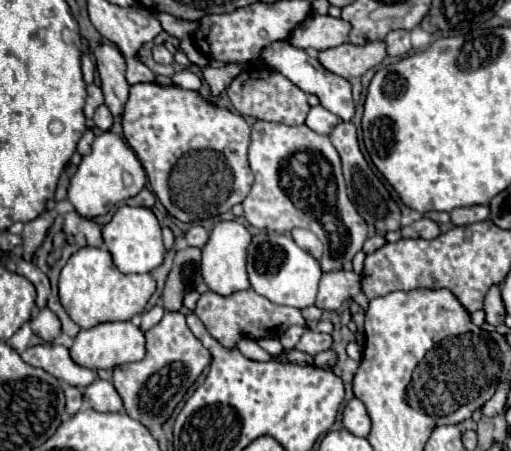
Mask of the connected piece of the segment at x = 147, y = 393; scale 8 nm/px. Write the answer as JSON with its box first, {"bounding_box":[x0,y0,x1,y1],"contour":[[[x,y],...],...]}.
{"bounding_box":[113,313,211,427],"contour":[[[165,313],[161,323],[145,333],[147,355],[137,363],[123,363],[113,369],[113,387],[123,399],[125,413],[141,421],[145,427],[163,425],[185,397],[189,387],[197,381],[203,369],[211,363],[211,353],[191,333],[181,313]]]}

